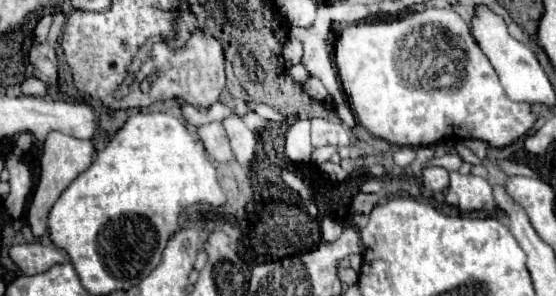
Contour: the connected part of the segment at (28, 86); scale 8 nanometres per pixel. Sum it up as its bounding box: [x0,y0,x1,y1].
[20,75,46,97]

